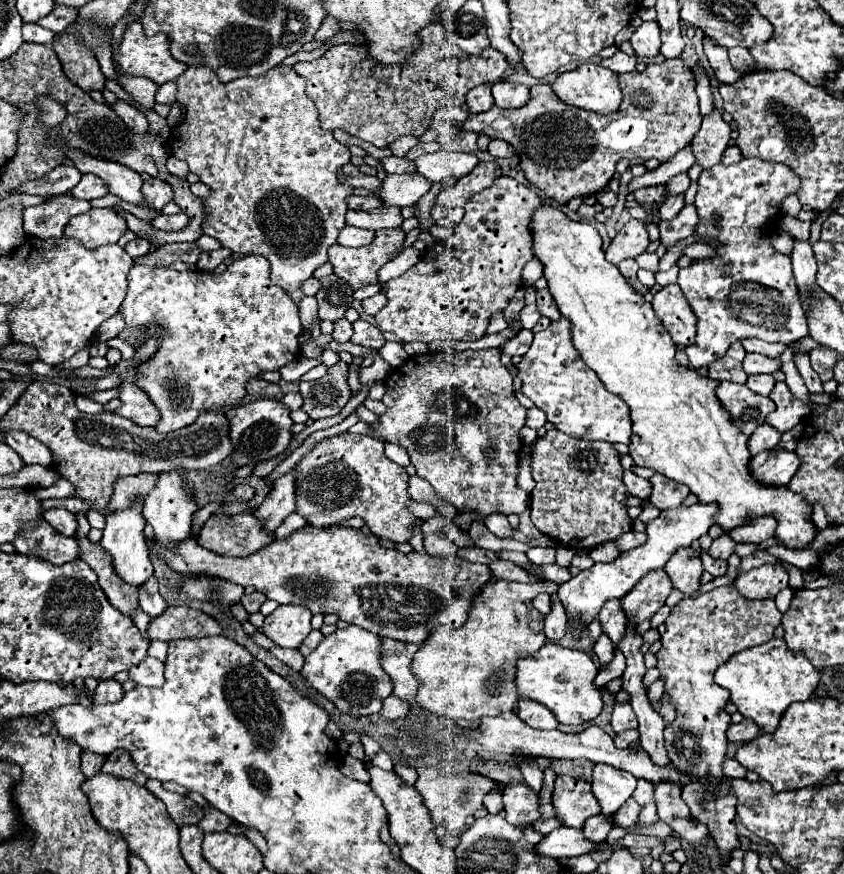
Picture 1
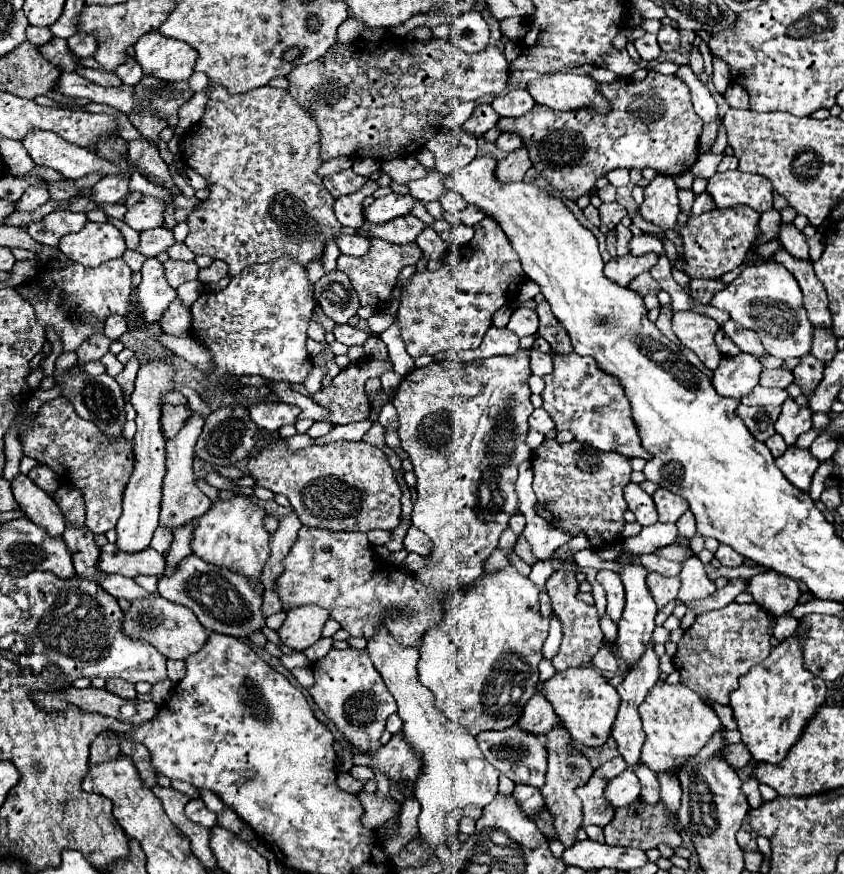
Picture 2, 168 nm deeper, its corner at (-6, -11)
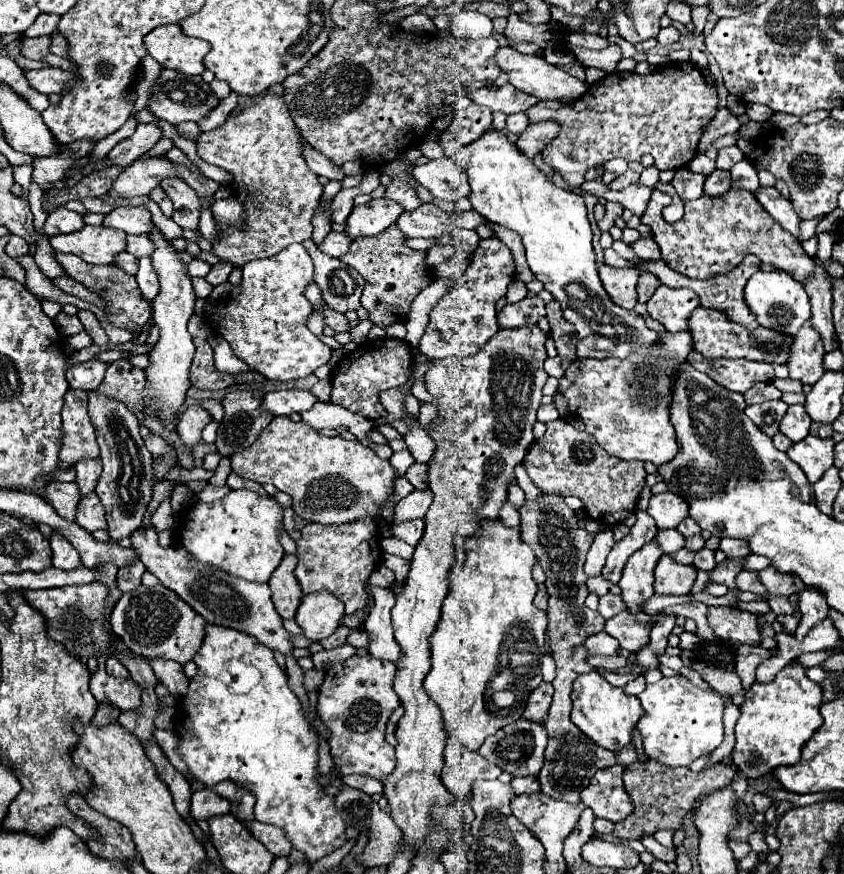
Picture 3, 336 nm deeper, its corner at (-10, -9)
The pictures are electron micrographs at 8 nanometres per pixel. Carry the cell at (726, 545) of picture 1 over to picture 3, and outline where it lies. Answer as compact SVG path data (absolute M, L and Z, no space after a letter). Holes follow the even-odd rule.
M722 539L720 549L726 553L726 557L748 557L750 555L748 543L742 539Z

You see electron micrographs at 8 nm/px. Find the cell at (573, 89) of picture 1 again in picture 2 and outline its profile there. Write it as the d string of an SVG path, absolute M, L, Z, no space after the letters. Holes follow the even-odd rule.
M558 71L528 81L526 91L536 103L552 107L554 111L570 111L578 107L592 107L598 113L610 111L606 99L598 95L596 87L598 83L588 75Z

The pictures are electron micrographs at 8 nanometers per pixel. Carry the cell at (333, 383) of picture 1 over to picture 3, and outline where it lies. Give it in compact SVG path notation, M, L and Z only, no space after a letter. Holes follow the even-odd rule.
M378 339L378 341L364 341L350 353L336 363L332 371L332 403L346 407L352 413L360 413L366 419L384 417L386 409L380 403L380 393L390 387L400 387L408 381L412 365L412 351L406 341L400 339Z

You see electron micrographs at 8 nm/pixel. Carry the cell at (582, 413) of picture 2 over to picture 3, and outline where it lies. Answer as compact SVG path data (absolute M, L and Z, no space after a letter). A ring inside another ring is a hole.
M688 331L660 333L660 343L638 349L626 359L578 359L560 379L558 393L568 403L570 413L580 413L586 431L616 457L626 461L652 461L662 465L678 453L674 427L668 417L670 381L678 363L692 351Z

